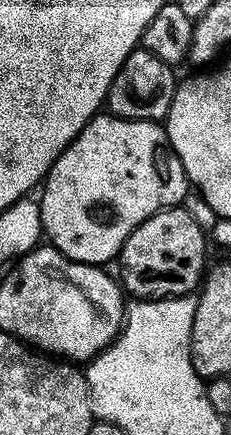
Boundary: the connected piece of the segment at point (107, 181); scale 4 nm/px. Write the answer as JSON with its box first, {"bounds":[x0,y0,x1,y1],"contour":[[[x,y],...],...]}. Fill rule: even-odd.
{"bounds":[39,114,191,266],"contour":[[[98,114],[93,117],[91,122],[87,122],[87,126],[83,126],[83,130],[67,145],[63,150],[63,154],[59,154],[59,158],[53,163],[53,168],[45,175],[43,187],[40,189],[40,192],[42,191],[41,196],[39,195],[41,226],[47,240],[49,236],[48,243],[60,250],[68,260],[74,260],[80,264],[105,266],[108,265],[108,260],[116,261],[118,259],[120,250],[125,245],[125,240],[144,220],[151,218],[157,212],[162,212],[164,208],[178,207],[184,201],[190,188],[191,185],[183,166],[174,154],[173,147],[169,145],[169,138],[160,123],[151,120],[122,120],[121,117],[112,114]]]}

